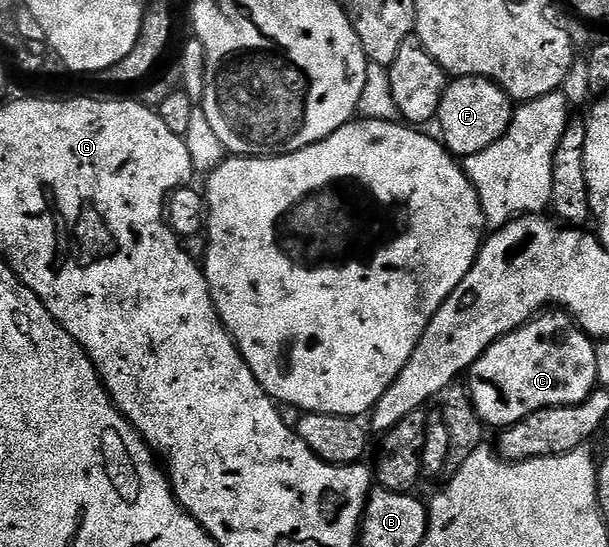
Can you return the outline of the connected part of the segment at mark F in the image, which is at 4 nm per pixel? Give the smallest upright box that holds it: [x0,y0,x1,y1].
[437,77,512,159]

